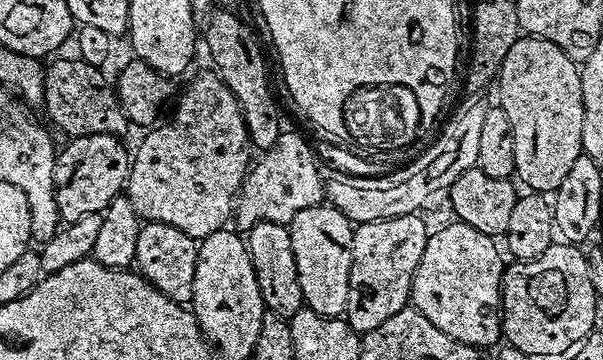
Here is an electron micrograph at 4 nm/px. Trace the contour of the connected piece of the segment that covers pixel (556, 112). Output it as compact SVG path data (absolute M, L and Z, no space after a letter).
M524 35L505 55L497 77L498 86L498 103L509 114L509 126L513 126L518 183L535 194L554 193L583 150L583 99L576 61L553 46L553 42Z

